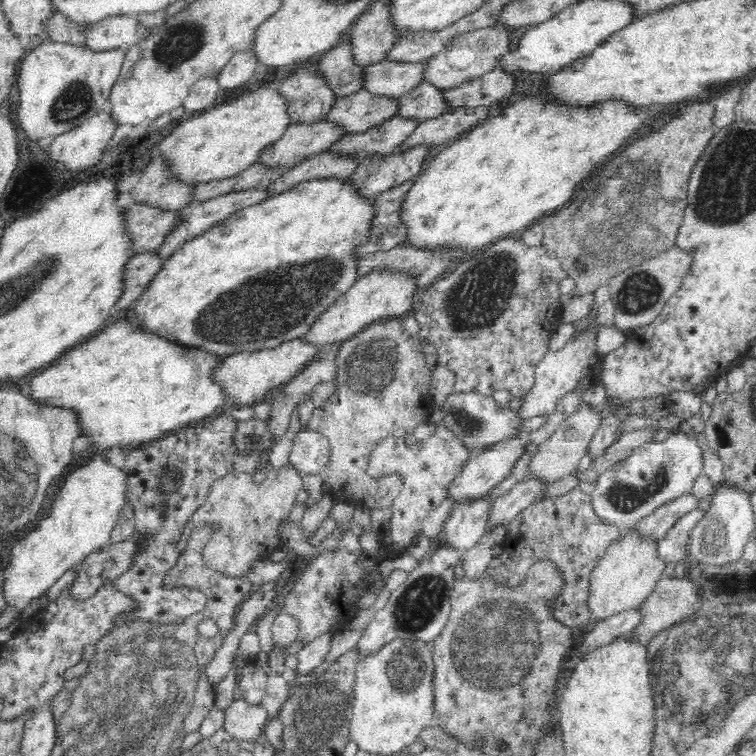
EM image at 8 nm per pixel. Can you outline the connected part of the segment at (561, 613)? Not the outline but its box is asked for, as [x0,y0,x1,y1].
[485,486,626,627]

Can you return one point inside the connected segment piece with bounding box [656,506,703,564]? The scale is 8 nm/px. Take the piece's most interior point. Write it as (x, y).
(674, 546)

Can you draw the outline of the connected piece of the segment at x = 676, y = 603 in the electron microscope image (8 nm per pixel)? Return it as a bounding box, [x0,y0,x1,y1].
[621,577,701,648]

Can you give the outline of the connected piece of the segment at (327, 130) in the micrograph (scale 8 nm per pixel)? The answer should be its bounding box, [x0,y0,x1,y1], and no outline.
[259,117,347,169]

